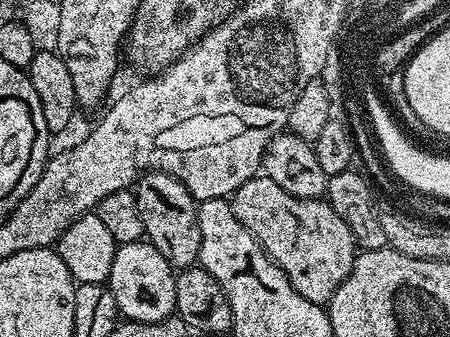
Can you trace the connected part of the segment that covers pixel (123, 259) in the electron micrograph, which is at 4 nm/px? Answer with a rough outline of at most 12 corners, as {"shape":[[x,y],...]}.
{"shape":[[141,239],[119,246],[108,290],[130,321],[167,321],[171,263]]}

